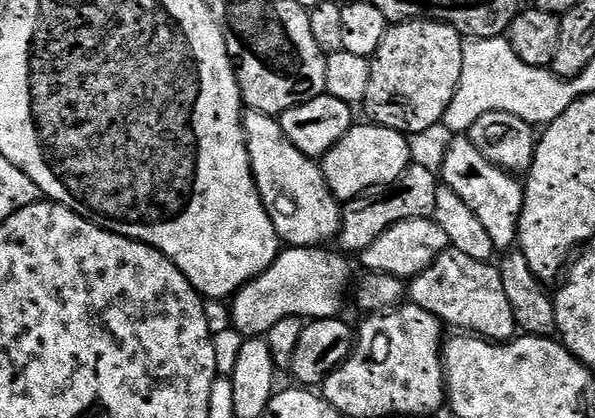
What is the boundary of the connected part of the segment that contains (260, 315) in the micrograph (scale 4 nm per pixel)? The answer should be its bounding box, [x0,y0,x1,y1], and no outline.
[230,247,351,339]

